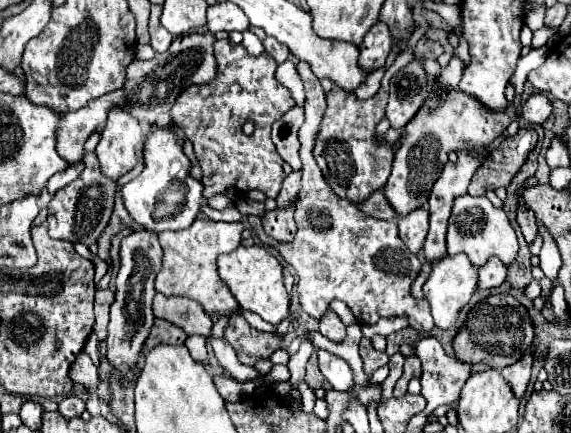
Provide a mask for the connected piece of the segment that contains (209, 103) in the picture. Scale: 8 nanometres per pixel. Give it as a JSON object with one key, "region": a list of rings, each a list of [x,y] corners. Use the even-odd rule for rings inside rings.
{"region":[[[227,40],[215,42],[213,50],[215,50],[215,60],[217,60],[217,76],[207,84],[195,84],[195,86],[185,88],[177,96],[173,108],[169,110],[171,126],[181,128],[185,136],[193,142],[195,156],[199,160],[201,174],[203,174],[201,182],[205,186],[205,194],[203,194],[205,200],[215,194],[223,194],[229,188],[235,188],[241,194],[247,194],[249,190],[261,190],[267,198],[277,198],[285,172],[283,172],[283,160],[277,154],[275,144],[271,142],[271,124],[279,120],[287,110],[291,110],[295,106],[295,100],[291,92],[283,84],[277,82],[275,78],[277,62],[273,62],[273,58],[269,58],[267,52],[263,52],[261,56],[251,56],[243,48],[243,44],[231,46]],[[245,122],[255,124],[255,130],[251,136],[243,134]]]}

